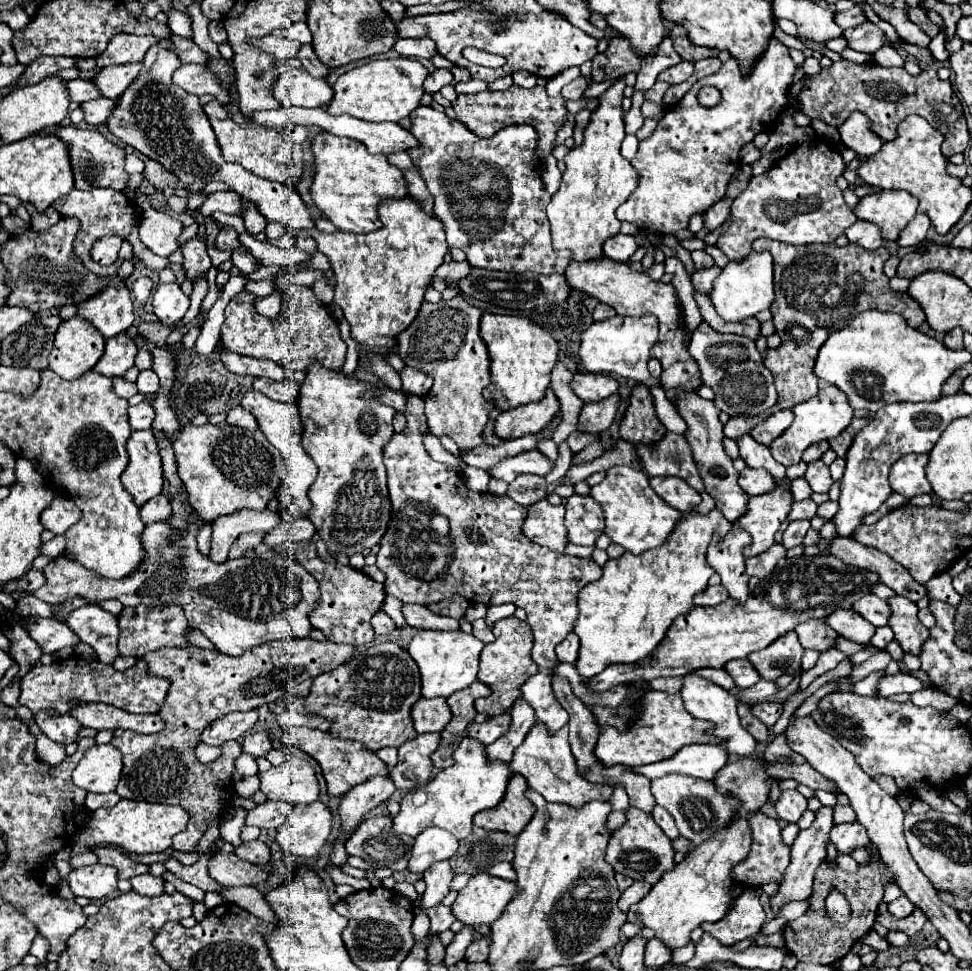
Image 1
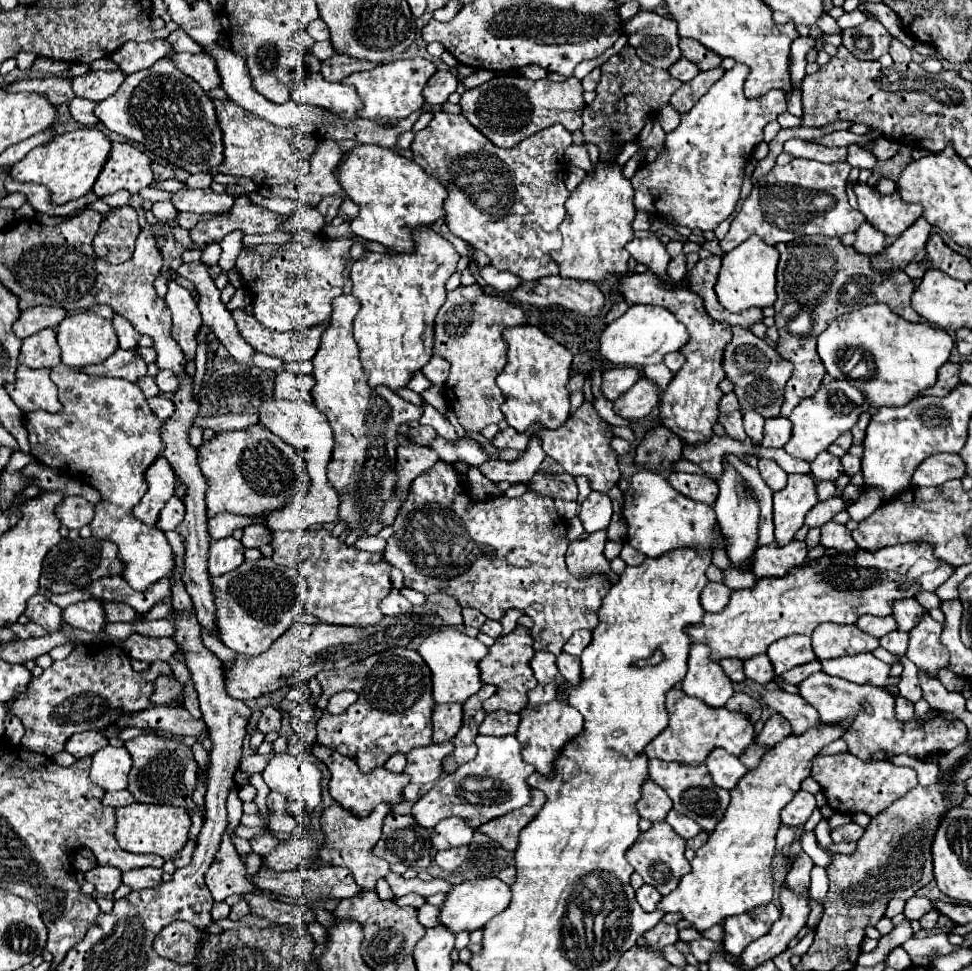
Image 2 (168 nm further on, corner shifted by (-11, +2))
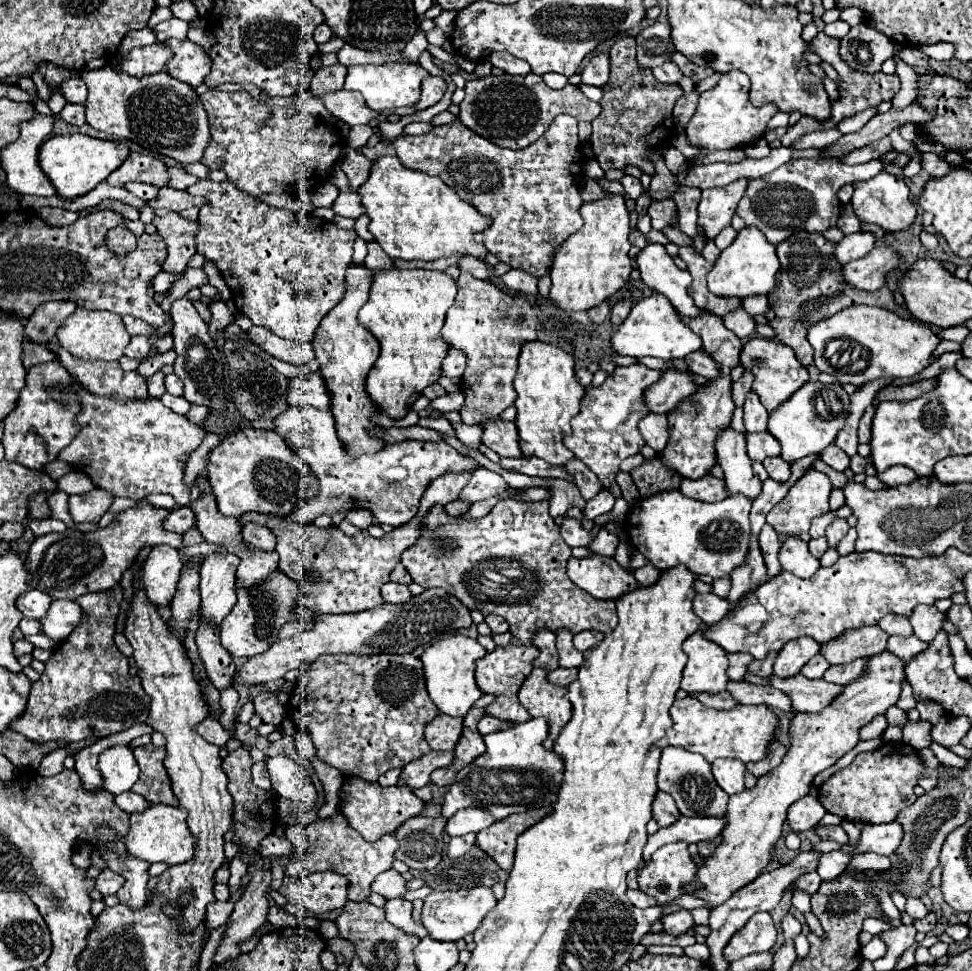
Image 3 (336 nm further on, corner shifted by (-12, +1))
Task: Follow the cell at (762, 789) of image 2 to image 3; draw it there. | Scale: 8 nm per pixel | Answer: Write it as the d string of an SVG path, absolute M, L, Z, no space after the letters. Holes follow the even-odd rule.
M884 650L882 654L870 656L866 660L866 674L852 680L842 688L842 692L822 710L822 712L798 712L790 726L792 746L784 760L762 776L752 790L730 796L726 812L726 828L722 830L722 844L716 848L714 856L700 866L696 880L704 884L702 892L692 892L692 896L718 906L726 902L738 888L750 884L760 872L770 864L770 852L782 832L786 820L786 810L796 800L804 798L818 772L836 764L846 752L850 752L860 742L860 728L870 724L874 716L884 714L894 706L902 692L902 682L906 680L906 662Z

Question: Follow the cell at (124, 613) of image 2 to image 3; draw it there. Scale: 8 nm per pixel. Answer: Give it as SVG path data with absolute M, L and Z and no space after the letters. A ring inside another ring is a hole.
M118 584L116 588L106 590L106 592L80 596L76 602L80 604L80 608L82 608L82 612L86 616L76 626L76 630L64 642L60 642L60 646L56 648L52 658L46 662L46 670L42 672L42 678L32 684L26 712L22 714L22 718L18 718L12 724L12 728L16 732L24 734L26 738L30 738L34 742L50 742L50 740L66 740L66 742L76 742L78 740L80 742L80 740L90 738L90 736L106 738L110 734L128 730L134 724L146 722L146 718L148 718L150 698L146 696L138 676L130 676L130 672L128 672L128 658L114 644L116 620L118 620L120 602L122 602L122 586ZM96 670L98 670L98 674L108 674L114 680L112 686L100 690L100 694L92 686Z

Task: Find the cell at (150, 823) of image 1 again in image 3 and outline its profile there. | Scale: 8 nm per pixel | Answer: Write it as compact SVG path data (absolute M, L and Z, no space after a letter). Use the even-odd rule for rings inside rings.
M154 804L146 812L138 812L130 816L130 830L124 838L124 844L132 856L148 860L150 864L164 862L166 866L176 866L194 858L196 840L186 826L186 810L178 806Z

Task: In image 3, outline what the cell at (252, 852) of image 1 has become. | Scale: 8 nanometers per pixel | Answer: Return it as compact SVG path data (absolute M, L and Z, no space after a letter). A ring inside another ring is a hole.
M270 834L260 842L258 852L262 856L290 856L292 854L292 844L284 836Z

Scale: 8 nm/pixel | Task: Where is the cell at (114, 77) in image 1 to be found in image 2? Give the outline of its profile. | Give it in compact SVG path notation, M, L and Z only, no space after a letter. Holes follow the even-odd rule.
M121 69L117 71L89 71L81 77L73 79L73 91L77 91L77 97L85 97L91 101L103 101L111 97L119 85L125 81L127 73Z

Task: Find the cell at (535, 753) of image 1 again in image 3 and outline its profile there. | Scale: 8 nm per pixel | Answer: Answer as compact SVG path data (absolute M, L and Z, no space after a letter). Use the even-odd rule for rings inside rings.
M534 668L530 676L524 680L518 692L518 700L532 716L542 716L550 724L550 736L544 742L546 748L552 748L554 740L558 738L564 724L570 720L572 708L570 702L564 698L568 686L558 686L548 682L548 672L544 668Z

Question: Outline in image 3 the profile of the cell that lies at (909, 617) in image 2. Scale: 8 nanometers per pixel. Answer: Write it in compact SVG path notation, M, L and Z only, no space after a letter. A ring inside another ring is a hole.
M918 606L914 610L914 614L910 616L910 622L912 622L912 628L914 628L914 634L922 640L922 642L930 642L934 640L934 636L942 630L944 622L946 622L946 614L940 612L936 606Z

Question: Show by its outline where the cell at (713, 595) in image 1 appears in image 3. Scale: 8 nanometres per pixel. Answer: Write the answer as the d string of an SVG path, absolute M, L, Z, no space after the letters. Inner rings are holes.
M708 592L708 594L696 594L692 606L694 606L696 616L698 616L704 624L708 624L708 626L718 624L718 622L728 614L728 610L730 610L728 600L718 598L718 596L712 594L712 592Z

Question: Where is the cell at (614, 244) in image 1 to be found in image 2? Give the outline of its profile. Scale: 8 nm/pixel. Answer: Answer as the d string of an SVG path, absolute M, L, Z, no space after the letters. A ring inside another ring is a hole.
M657 237L633 239L631 243L627 243L625 249L631 253L633 259L637 259L637 263L645 263L651 273L657 273L657 277L665 279L667 283L673 283L667 279L667 273L665 273L669 255L665 251L665 245Z

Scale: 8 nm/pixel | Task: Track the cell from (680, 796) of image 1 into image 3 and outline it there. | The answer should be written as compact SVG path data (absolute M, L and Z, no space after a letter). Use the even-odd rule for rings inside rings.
M666 746L660 756L660 770L658 770L658 788L668 792L674 800L678 810L684 816L724 816L728 796L718 788L712 776L712 764L706 762L700 754L690 752L680 746Z

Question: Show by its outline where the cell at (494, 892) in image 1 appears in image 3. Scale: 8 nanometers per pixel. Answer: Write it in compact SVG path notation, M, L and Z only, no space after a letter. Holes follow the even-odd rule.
M476 886L468 890L446 890L446 892L432 892L424 900L422 908L422 924L428 930L428 936L438 942L458 942L460 938L474 934L480 926L482 918L496 906L496 898L490 888Z

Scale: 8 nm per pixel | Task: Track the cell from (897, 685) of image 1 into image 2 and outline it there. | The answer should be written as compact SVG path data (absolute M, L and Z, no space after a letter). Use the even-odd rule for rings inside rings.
M871 653L865 655L853 655L853 657L841 657L841 659L825 659L821 661L823 671L833 675L833 677L841 677L853 683L869 683L875 687L891 687L891 685L899 685L901 677L891 677L889 671L891 667L879 659L875 659Z

